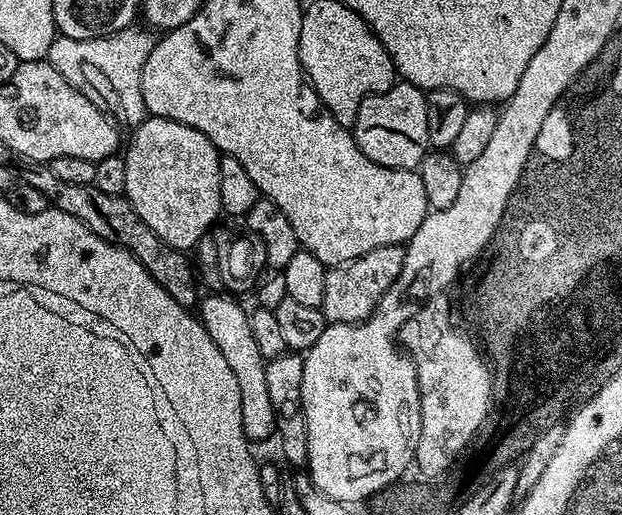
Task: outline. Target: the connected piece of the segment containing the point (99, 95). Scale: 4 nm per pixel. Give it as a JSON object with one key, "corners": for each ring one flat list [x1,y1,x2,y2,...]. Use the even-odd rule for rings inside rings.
{"corners":[[127,28,102,38,58,36,51,44,48,55,50,65,60,72,60,76,64,76,64,80,68,80,68,84,72,84,72,88,84,92,92,104,127,128,140,125,147,117,144,96,140,92,140,76,144,72,144,60,148,60,156,41,149,29,134,29]]}

